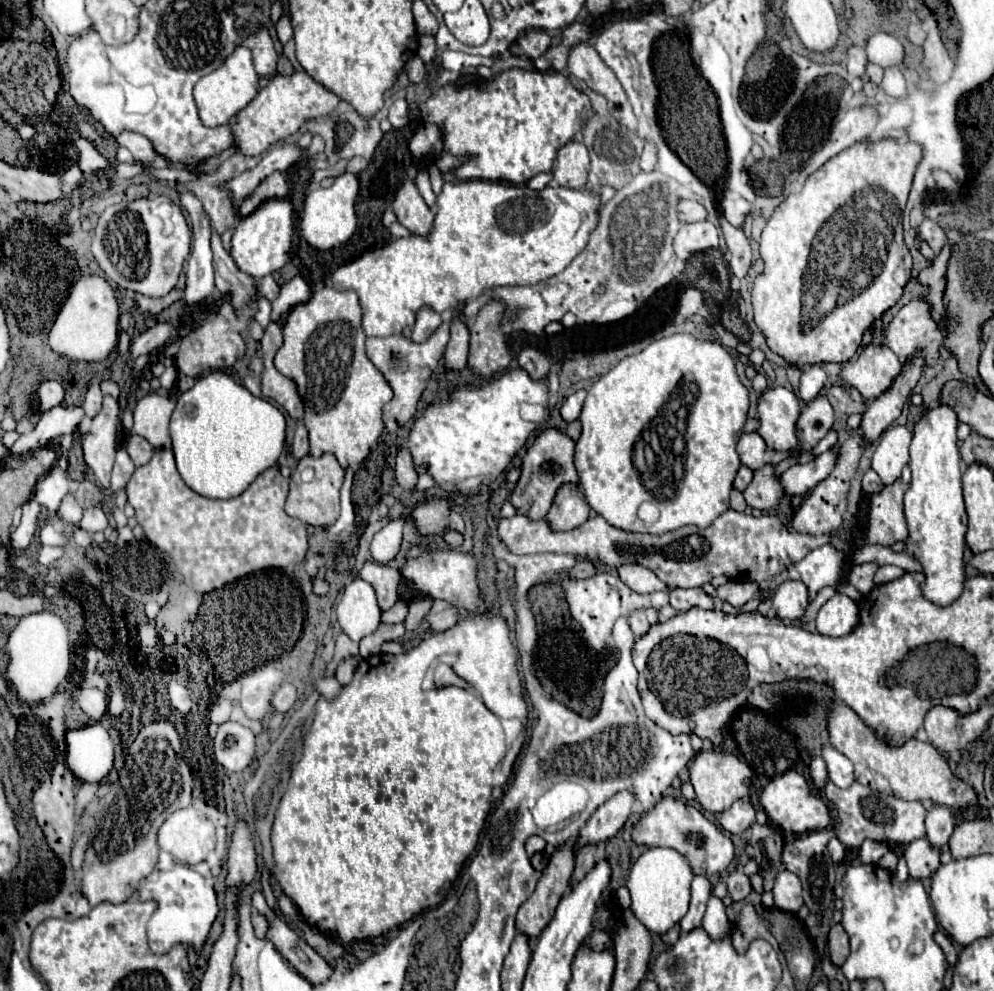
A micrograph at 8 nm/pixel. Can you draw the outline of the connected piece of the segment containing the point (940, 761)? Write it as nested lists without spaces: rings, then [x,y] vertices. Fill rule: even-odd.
[[[834,702],[830,706],[828,732],[832,746],[852,760],[856,782],[876,792],[884,792],[902,800],[932,800],[934,804],[948,808],[968,808],[978,802],[978,794],[972,784],[958,778],[948,760],[930,742],[910,738],[902,746],[892,746],[874,728],[868,728],[860,716],[856,716],[856,712],[852,712],[852,708],[842,702]]]

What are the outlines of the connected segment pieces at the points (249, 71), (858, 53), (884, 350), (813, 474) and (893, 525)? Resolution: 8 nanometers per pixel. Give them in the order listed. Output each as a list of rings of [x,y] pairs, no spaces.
[[[236,44],[232,56],[224,60],[220,68],[214,72],[202,76],[198,84],[194,86],[194,100],[198,106],[198,114],[204,126],[222,126],[226,124],[232,116],[236,116],[248,102],[252,102],[258,94],[258,72],[252,64],[252,52],[244,48],[244,44]]]
[[[850,46],[848,48],[848,72],[854,76],[862,76],[866,66],[868,66],[866,50],[858,48],[858,46]]]
[[[872,342],[860,352],[856,362],[842,368],[842,378],[864,398],[876,400],[876,396],[880,396],[880,392],[886,392],[888,384],[896,380],[900,368],[902,362],[886,344]]]
[[[828,450],[828,452],[812,458],[806,464],[790,466],[780,476],[780,486],[784,488],[784,494],[806,496],[808,490],[812,490],[820,480],[824,480],[832,472],[834,460],[836,460],[836,454],[832,450]]]
[[[898,478],[882,492],[872,494],[868,514],[868,544],[890,546],[894,542],[906,540],[908,530],[902,510],[902,496],[906,490],[908,484]]]

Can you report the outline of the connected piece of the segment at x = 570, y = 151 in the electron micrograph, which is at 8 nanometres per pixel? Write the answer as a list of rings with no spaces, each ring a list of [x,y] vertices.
[[[572,140],[558,150],[554,162],[554,180],[560,186],[576,190],[586,188],[588,170],[590,170],[590,154],[582,142]]]

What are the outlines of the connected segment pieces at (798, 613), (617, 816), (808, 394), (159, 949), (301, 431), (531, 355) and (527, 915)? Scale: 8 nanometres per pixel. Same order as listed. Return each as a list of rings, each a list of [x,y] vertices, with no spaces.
[[[786,580],[772,596],[772,608],[782,620],[800,620],[808,608],[808,590],[798,580]]]
[[[618,792],[592,814],[592,818],[586,822],[586,826],[580,830],[580,836],[576,838],[576,848],[584,848],[588,840],[592,840],[592,844],[602,844],[614,838],[628,820],[630,812],[632,812],[632,794]]]
[[[818,364],[806,366],[802,370],[802,378],[800,378],[800,396],[804,400],[816,398],[822,392],[822,388],[826,386],[826,380],[828,380],[828,376],[822,370],[822,366],[818,366]]]
[[[178,864],[168,872],[156,872],[144,880],[140,888],[140,900],[156,900],[158,908],[148,922],[148,944],[152,952],[162,956],[170,952],[176,944],[184,944],[184,948],[192,948],[200,952],[208,932],[218,916],[218,898],[214,886],[196,870],[186,864]]]
[[[300,424],[296,428],[296,434],[294,434],[294,442],[292,442],[292,456],[294,460],[300,460],[308,454],[308,432],[304,428],[304,424]]]
[[[522,348],[520,356],[518,356],[518,362],[534,380],[548,378],[550,360],[542,352],[538,352],[536,348]]]
[[[574,848],[556,850],[550,856],[548,870],[542,874],[534,894],[520,906],[516,916],[516,932],[536,940],[540,932],[550,924],[556,904],[568,888],[570,874],[574,870]]]

